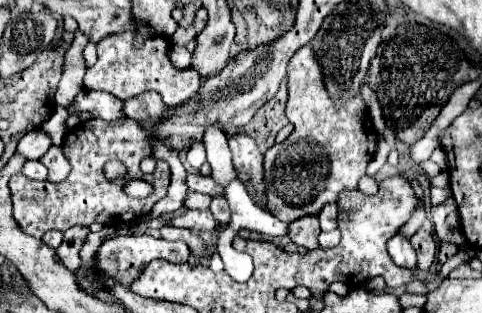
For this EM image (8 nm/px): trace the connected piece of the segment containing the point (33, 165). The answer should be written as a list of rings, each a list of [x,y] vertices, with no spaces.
[[[28,160],[24,164],[24,168],[22,168],[22,174],[32,178],[32,180],[46,180],[48,170],[46,170],[46,166],[40,160]]]

